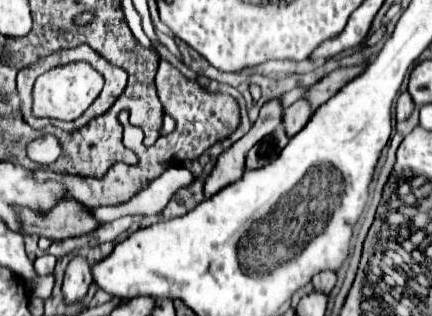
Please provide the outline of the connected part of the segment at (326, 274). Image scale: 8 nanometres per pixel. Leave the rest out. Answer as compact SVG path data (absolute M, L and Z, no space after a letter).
M322 271L322 273L318 273L318 275L312 277L314 289L324 291L324 293L330 293L330 289L334 287L334 283L336 283L336 273L334 271Z

